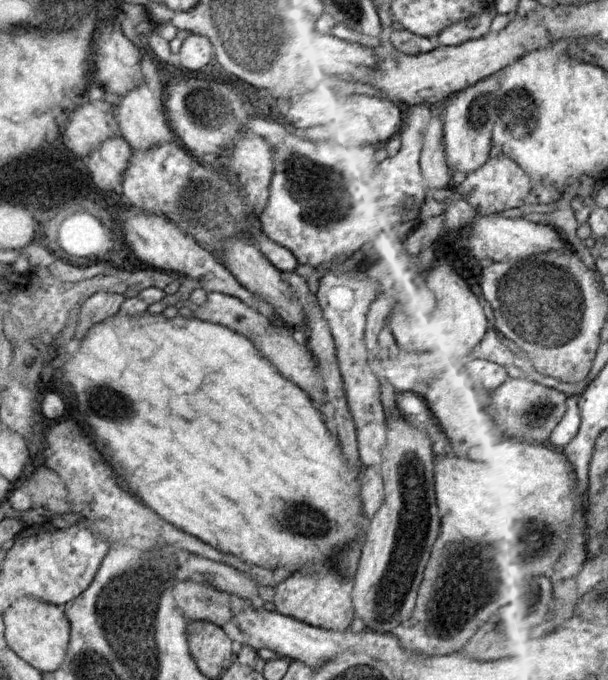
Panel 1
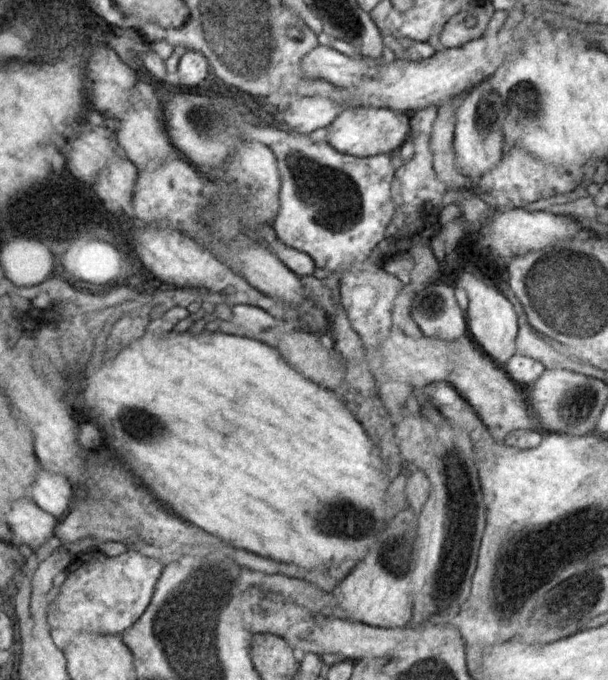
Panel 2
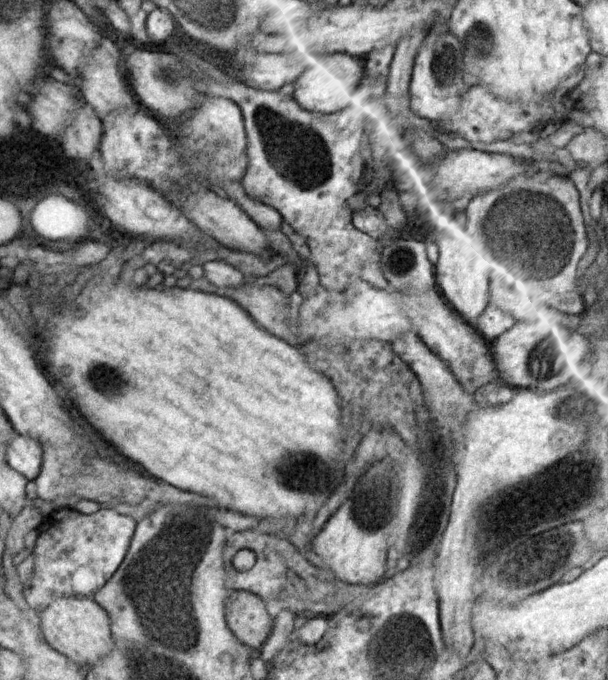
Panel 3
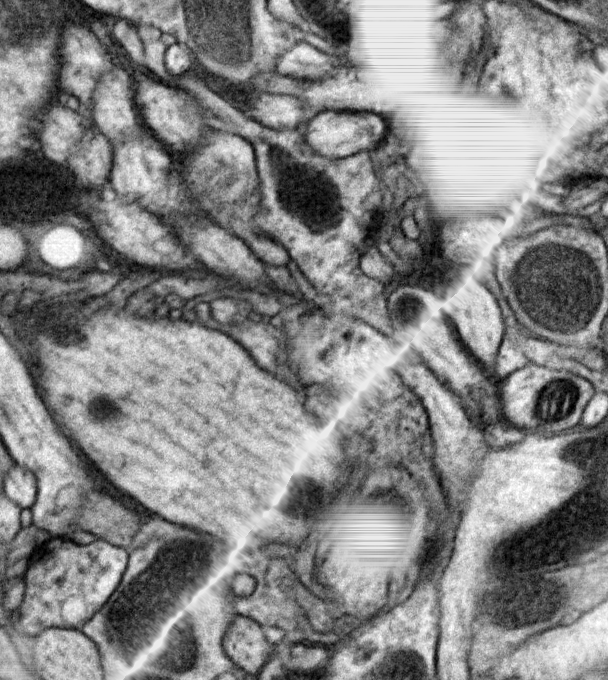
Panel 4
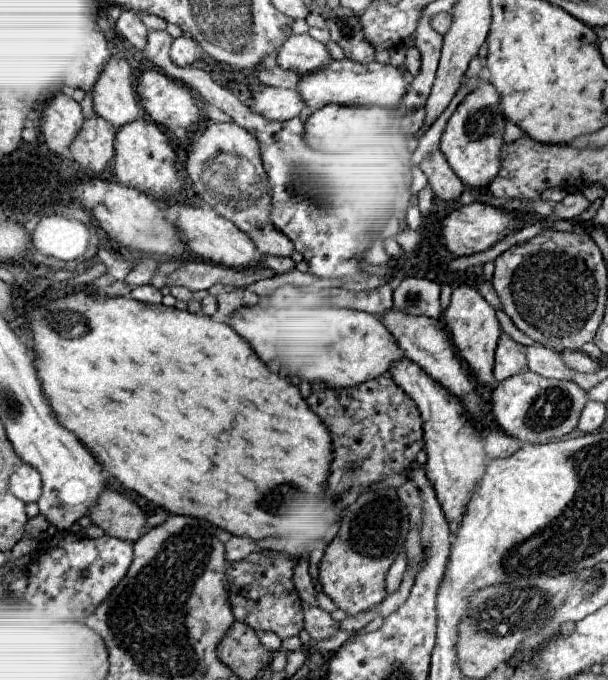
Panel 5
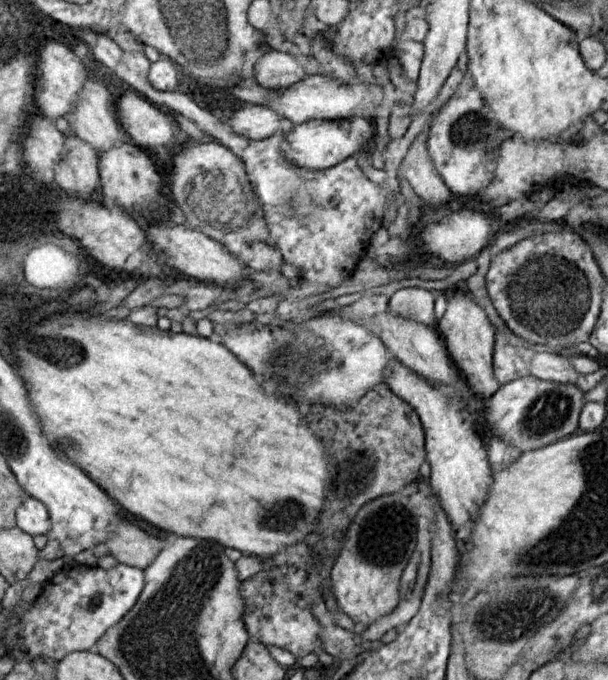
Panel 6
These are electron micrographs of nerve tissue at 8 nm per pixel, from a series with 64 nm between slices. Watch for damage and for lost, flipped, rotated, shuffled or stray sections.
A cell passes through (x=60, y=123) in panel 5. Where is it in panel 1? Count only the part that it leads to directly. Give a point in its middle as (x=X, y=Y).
(x=95, y=122)

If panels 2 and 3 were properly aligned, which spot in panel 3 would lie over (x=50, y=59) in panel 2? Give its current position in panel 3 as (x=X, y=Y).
(x=16, y=18)

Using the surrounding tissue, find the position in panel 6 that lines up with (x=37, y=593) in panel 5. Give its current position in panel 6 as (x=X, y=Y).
(x=49, y=625)

